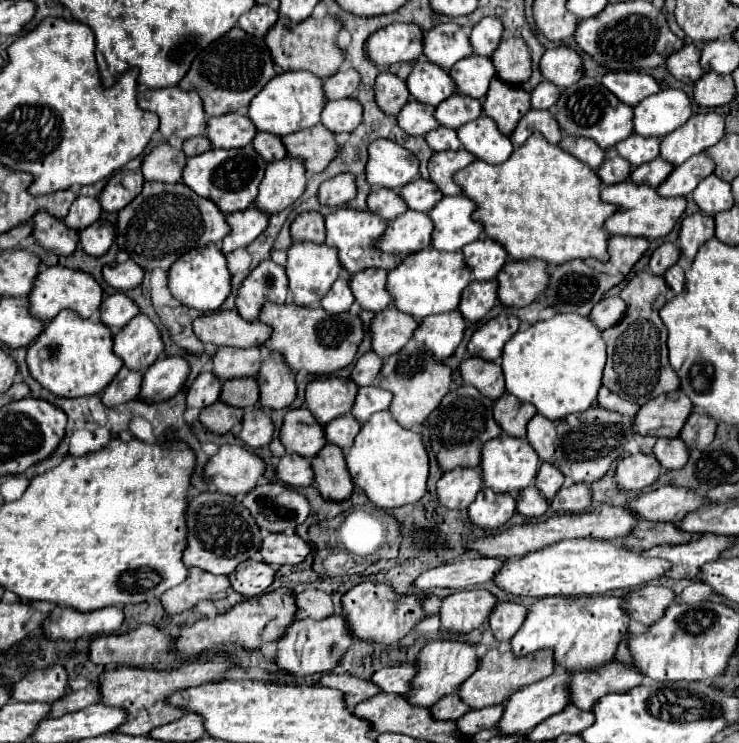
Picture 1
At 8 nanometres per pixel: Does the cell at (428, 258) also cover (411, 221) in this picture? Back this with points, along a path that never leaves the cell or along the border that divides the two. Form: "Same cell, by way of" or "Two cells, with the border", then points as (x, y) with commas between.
Two cells, with the border (399, 261), (403, 260), (405, 257), (408, 257), (411, 253), (416, 253), (417, 251), (428, 249), (430, 246)

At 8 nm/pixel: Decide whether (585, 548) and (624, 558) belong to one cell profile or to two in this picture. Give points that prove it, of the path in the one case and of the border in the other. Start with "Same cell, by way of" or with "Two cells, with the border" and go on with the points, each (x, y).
Same cell, by way of (603, 557)

